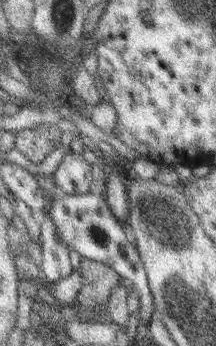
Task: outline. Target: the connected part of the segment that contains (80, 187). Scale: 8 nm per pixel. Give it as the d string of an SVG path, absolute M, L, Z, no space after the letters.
M68 152L55 171L51 174L54 184L67 195L79 195L88 191L91 183L91 169L89 163L81 154Z

